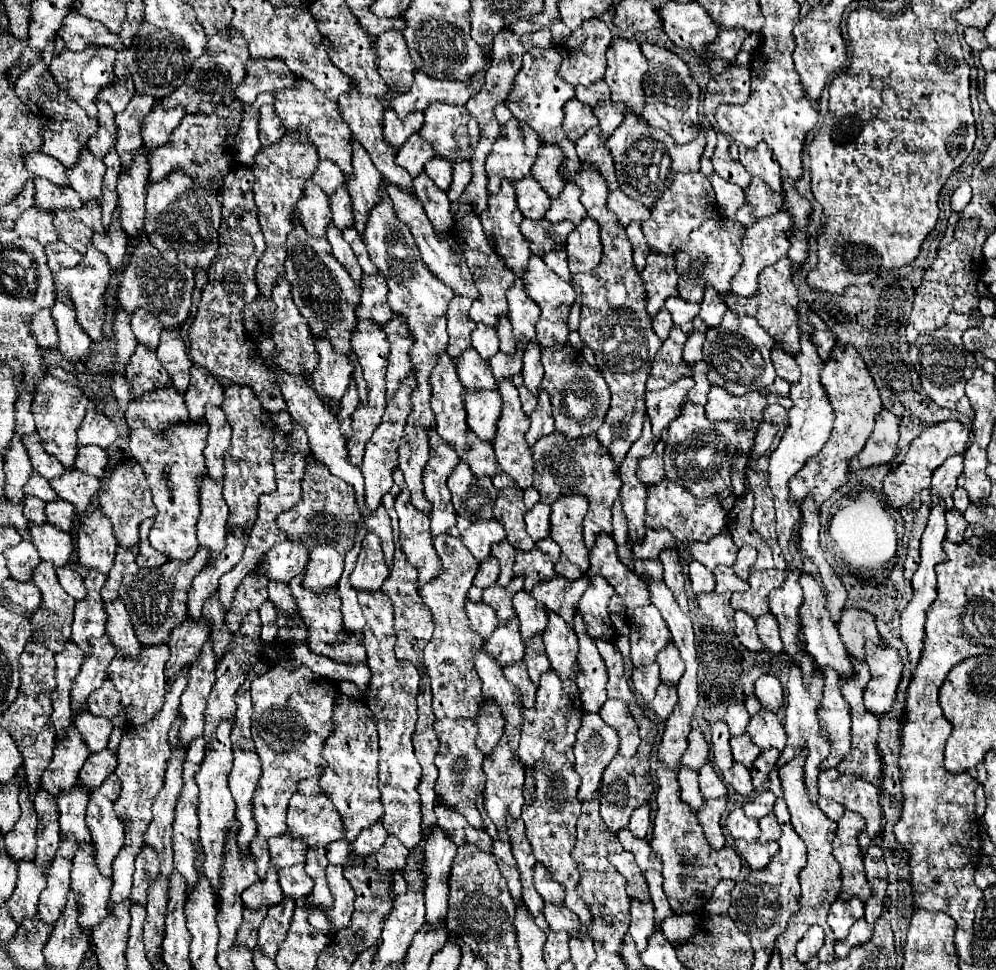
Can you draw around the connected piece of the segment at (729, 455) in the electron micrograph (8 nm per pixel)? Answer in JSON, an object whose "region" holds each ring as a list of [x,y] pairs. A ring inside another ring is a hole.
{"region":[[[687,401],[681,407],[681,413],[677,419],[671,421],[669,429],[669,439],[665,447],[665,475],[669,481],[683,485],[685,489],[691,491],[691,479],[723,479],[723,485],[717,493],[711,497],[715,501],[723,501],[733,493],[731,489],[731,465],[733,465],[733,455],[737,453],[749,453],[755,445],[755,433],[739,429],[733,421],[717,421],[711,423],[705,417],[705,409],[701,405],[693,405]]]}

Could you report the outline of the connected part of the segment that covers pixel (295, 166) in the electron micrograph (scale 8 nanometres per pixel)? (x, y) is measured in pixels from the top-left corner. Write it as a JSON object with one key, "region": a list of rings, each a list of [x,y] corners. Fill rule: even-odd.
{"region":[[[287,133],[279,145],[263,147],[263,149],[259,149],[259,153],[255,157],[253,175],[257,179],[253,185],[253,193],[255,193],[257,211],[259,211],[259,225],[263,229],[265,241],[267,241],[267,249],[261,255],[257,269],[255,269],[255,281],[259,287],[261,301],[271,301],[271,289],[273,289],[277,277],[281,277],[285,273],[285,269],[283,269],[285,239],[293,231],[293,221],[295,221],[295,213],[297,213],[297,203],[301,199],[301,189],[305,187],[305,181],[309,181],[311,175],[315,173],[317,163],[319,163],[317,149],[309,143],[309,139],[305,135],[299,135],[299,133]]]}

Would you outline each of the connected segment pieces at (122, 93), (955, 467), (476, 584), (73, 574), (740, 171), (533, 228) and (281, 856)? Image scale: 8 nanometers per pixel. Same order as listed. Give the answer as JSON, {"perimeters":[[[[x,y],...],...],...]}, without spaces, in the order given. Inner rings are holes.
{"perimeters":[[[[115,79],[113,87],[103,89],[97,99],[109,103],[115,113],[121,113],[121,111],[125,111],[125,105],[133,99],[133,93],[135,93],[135,87],[133,87],[133,83],[129,79],[127,81]]],[[[953,455],[939,469],[933,471],[930,491],[933,505],[942,499],[947,505],[947,511],[953,507],[952,495],[957,489],[957,477],[963,473],[963,461],[963,455]]],[[[489,557],[489,561],[481,563],[479,565],[479,571],[477,571],[477,577],[473,579],[473,585],[467,593],[467,599],[469,601],[481,601],[481,593],[485,587],[493,585],[499,577],[499,565],[497,565],[497,559],[495,557]]],[[[61,567],[61,569],[57,569],[57,577],[59,577],[61,587],[63,587],[75,601],[83,601],[83,597],[87,597],[85,581],[83,581],[83,577],[81,577],[73,567]]],[[[717,133],[717,145],[713,151],[713,167],[715,173],[719,177],[723,177],[729,183],[735,183],[739,187],[747,187],[751,181],[751,175],[745,171],[745,167],[737,161],[729,157],[729,137],[725,137],[723,133]]],[[[525,219],[521,223],[521,233],[529,241],[529,249],[533,255],[545,255],[553,249],[563,249],[567,235],[575,229],[573,223],[547,223],[547,221],[529,221]]],[[[283,833],[281,837],[269,839],[269,853],[271,853],[271,865],[275,869],[283,869],[295,863],[303,863],[307,847],[299,839],[293,839],[289,833]]]]}

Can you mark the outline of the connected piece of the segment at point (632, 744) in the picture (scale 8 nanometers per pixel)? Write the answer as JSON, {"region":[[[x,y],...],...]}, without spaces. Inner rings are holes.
{"region":[[[607,699],[603,703],[603,707],[599,709],[599,715],[607,725],[617,729],[619,739],[621,739],[619,753],[625,759],[631,759],[637,753],[641,739],[639,739],[639,733],[637,733],[637,723],[629,715],[627,705],[623,701],[617,701],[617,699]]]}

